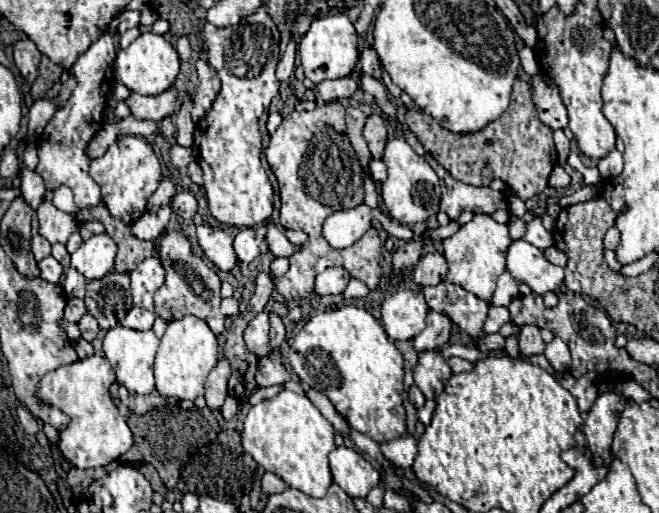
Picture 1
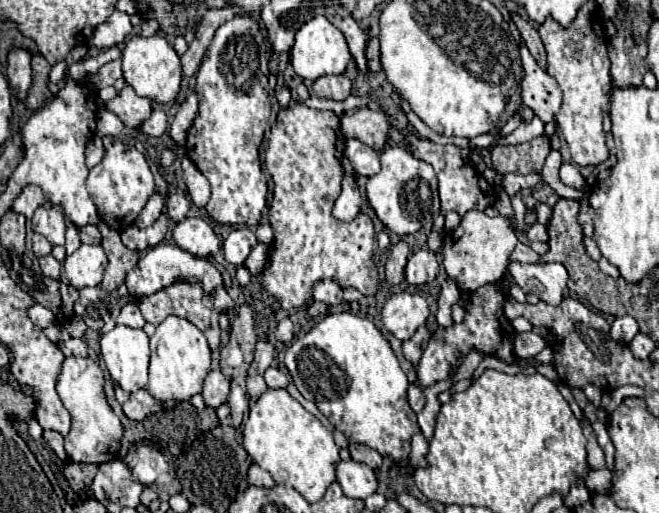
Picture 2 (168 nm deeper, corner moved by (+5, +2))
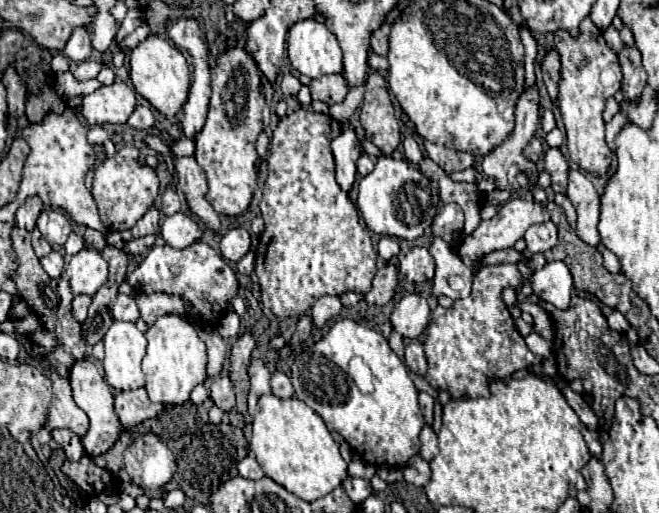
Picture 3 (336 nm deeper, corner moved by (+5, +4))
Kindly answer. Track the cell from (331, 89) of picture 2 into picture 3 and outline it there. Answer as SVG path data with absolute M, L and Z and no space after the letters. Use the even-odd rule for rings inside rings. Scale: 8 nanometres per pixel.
M331 74L331 76L315 78L315 80L311 80L309 88L311 88L313 100L327 102L329 106L337 104L337 102L343 102L343 98L349 92L347 82L345 82L345 78L341 74Z

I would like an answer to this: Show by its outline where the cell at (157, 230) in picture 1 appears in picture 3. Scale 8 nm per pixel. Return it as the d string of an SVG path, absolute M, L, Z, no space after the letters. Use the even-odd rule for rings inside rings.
M143 236L143 238L137 238L137 240L131 240L125 244L125 252L131 254L131 256L145 256L151 246L155 244L155 236Z

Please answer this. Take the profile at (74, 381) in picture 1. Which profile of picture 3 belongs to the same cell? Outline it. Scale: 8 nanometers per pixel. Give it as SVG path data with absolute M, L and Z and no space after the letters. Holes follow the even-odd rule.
M79 360L73 364L71 368L71 374L69 374L69 380L71 380L71 388L73 388L73 398L77 402L79 408L83 408L91 420L91 426L89 426L89 432L81 438L83 446L85 446L85 452L89 456L99 456L103 452L107 452L119 438L121 434L121 424L119 424L119 418L113 410L113 394L111 394L111 386L105 382L105 378L99 374L99 370L89 362L89 360Z

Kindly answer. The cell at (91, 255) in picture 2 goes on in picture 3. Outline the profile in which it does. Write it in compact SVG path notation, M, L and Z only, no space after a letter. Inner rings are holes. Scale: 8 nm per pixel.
M83 248L71 258L65 274L69 276L73 294L93 296L107 282L107 262L97 250Z

